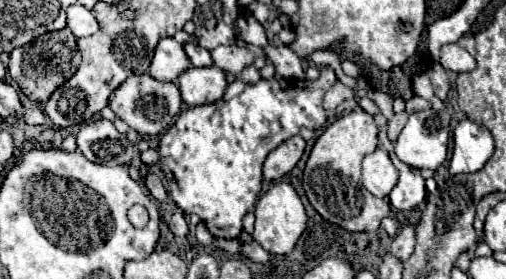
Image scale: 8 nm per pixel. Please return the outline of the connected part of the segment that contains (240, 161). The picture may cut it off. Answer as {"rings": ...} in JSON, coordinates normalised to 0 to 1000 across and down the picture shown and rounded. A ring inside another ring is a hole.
{"rings":[[[652,237],[632,244],[628,287],[514,287],[486,301],[464,287],[451,308],[439,358],[407,380],[383,380],[356,401],[352,430],[332,459],[316,502],[316,595],[332,652],[348,738],[368,767],[391,767],[419,846],[427,853],[470,853],[478,832],[478,781],[506,731],[518,681],[518,588],[526,559],[553,523],[561,502],[585,487],[593,459],[628,466],[644,444],[648,401],[636,387],[640,337],[664,301],[664,265]]]}

